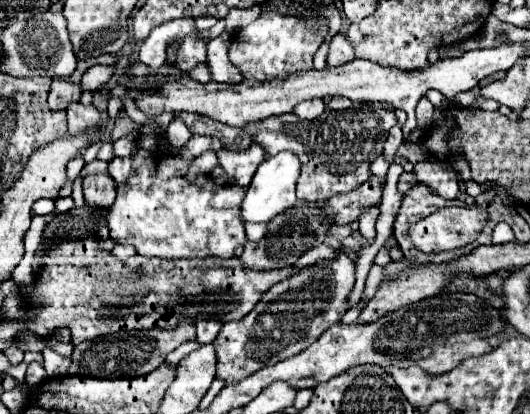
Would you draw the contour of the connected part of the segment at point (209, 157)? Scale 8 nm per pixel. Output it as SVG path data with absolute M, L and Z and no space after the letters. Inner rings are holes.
M204 152L204 154L200 154L200 156L192 162L192 166L188 168L186 180L188 180L188 182L196 182L196 178L198 178L200 174L208 174L216 164L218 164L216 152Z

